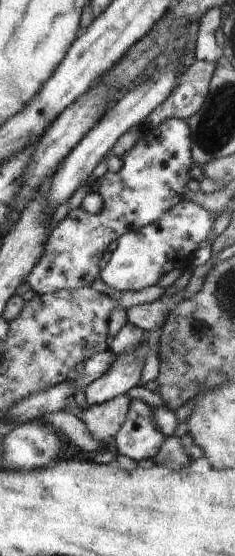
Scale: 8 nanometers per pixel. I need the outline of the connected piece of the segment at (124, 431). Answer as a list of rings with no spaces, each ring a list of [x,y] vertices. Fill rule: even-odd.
[[[132,399],[120,432],[116,435],[117,454],[140,461],[158,454],[165,436],[152,418],[152,410],[145,400]]]

